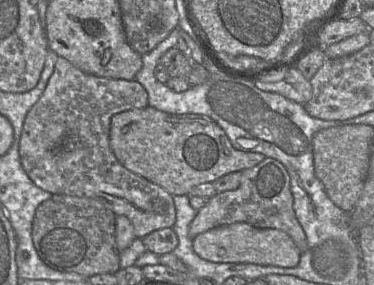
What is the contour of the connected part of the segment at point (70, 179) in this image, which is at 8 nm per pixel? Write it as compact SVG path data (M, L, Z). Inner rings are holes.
M58 56L42 95L31 107L23 123L19 142L22 167L36 186L51 194L105 199L116 216L128 217L138 239L156 230L172 228L176 220L172 195L146 178L126 169L117 160L109 144L111 118L117 113L147 106L147 91L136 80L112 79L87 74L64 57ZM51 123L64 123L67 130L67 138L59 149L48 149L44 143L46 127Z

